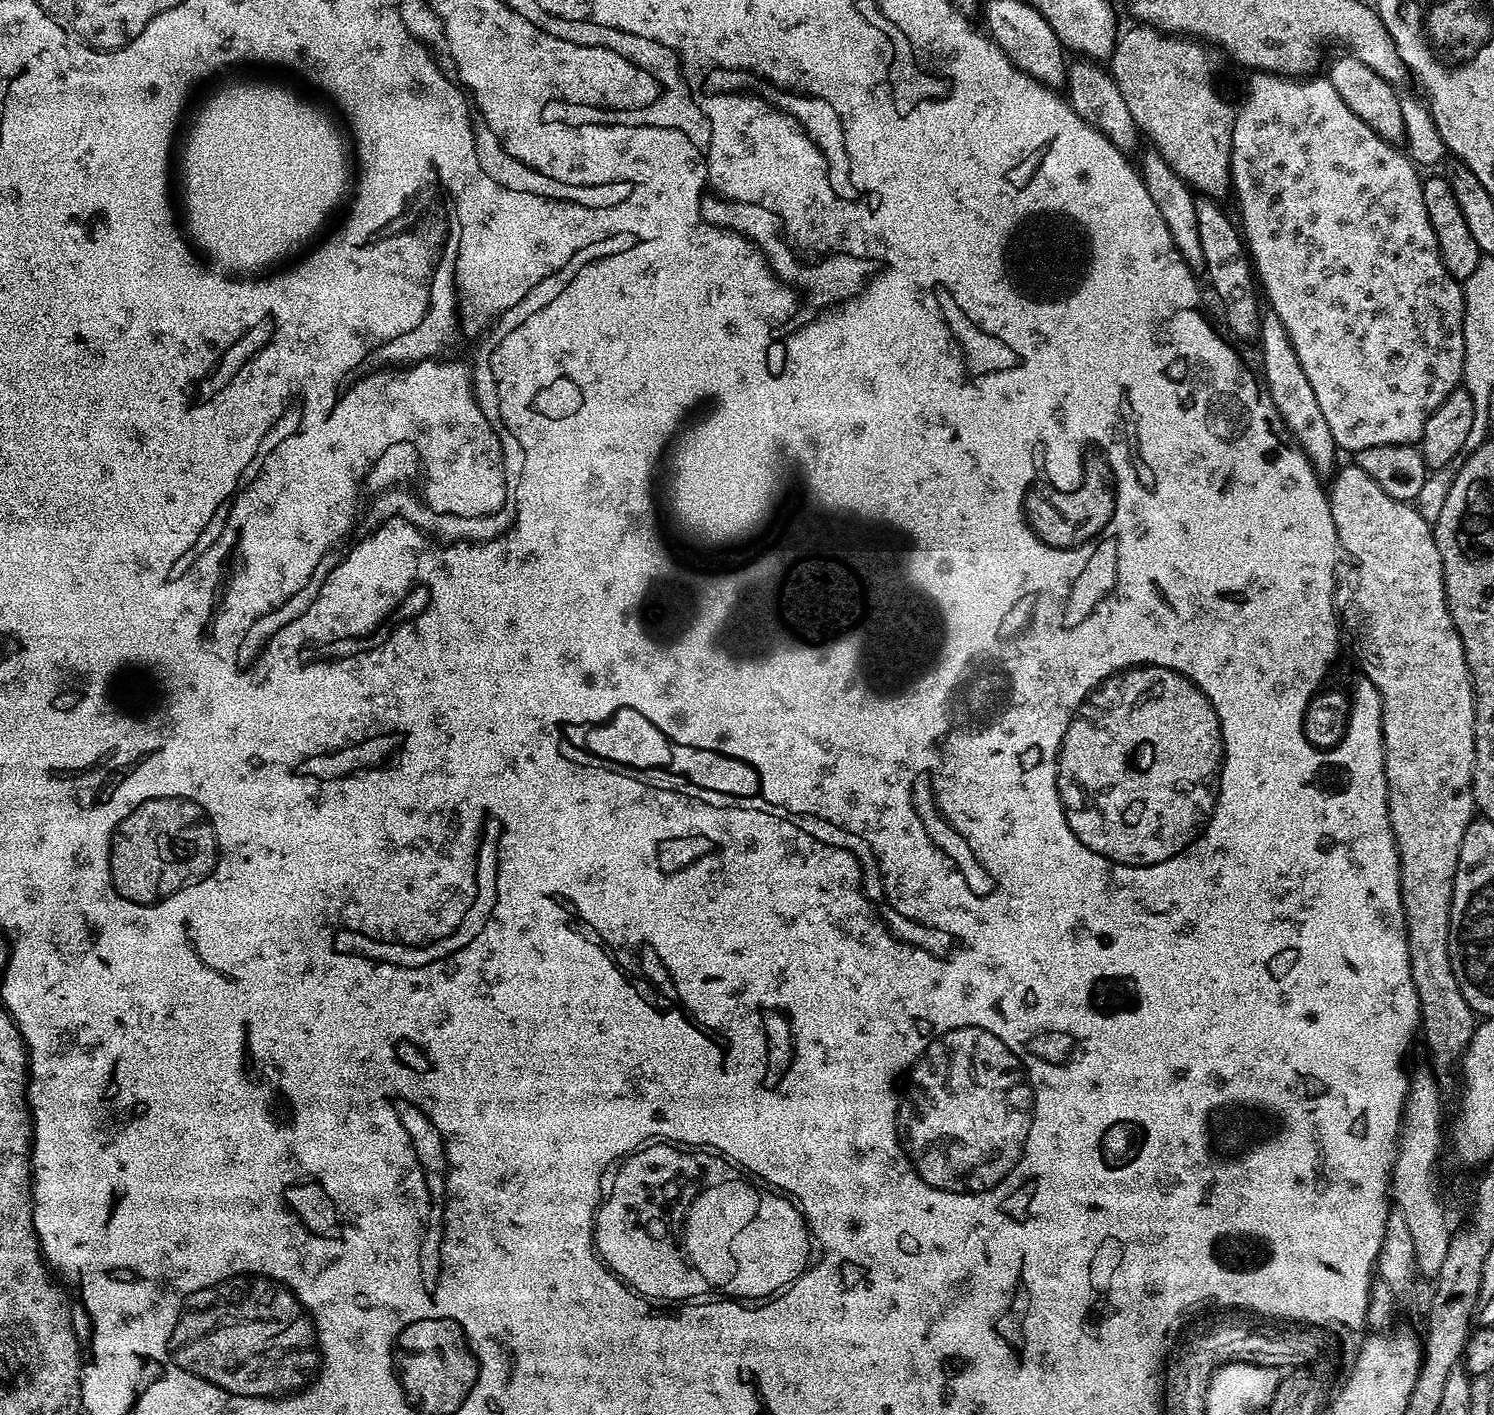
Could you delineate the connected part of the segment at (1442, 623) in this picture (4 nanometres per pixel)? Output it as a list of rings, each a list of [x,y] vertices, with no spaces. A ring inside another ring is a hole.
[[[1354,462],[1348,464],[1341,463],[1335,469],[1331,477],[1328,501],[1332,507],[1332,517],[1334,518],[1334,530],[1336,531],[1336,542],[1339,551],[1348,559],[1348,569],[1341,571],[1338,576],[1338,587],[1336,590],[1335,605],[1340,611],[1341,619],[1347,628],[1346,632],[1352,635],[1352,640],[1356,643],[1356,656],[1361,673],[1370,678],[1370,682],[1380,692],[1382,698],[1382,738],[1384,739],[1384,769],[1386,770],[1386,782],[1388,783],[1388,813],[1390,814],[1390,826],[1396,839],[1396,848],[1400,851],[1400,893],[1402,894],[1402,906],[1404,907],[1404,917],[1408,927],[1408,949],[1410,950],[1410,968],[1414,978],[1414,986],[1418,990],[1418,1002],[1420,1003],[1420,1028],[1424,1032],[1424,1044],[1428,1047],[1428,1052],[1432,1055],[1430,1068],[1435,1073],[1439,1081],[1439,1087],[1457,1087],[1458,1080],[1452,1077],[1452,1071],[1457,1071],[1458,1065],[1464,1059],[1464,1051],[1472,1041],[1472,1036],[1476,1032],[1478,1017],[1472,1011],[1471,1006],[1462,998],[1462,990],[1458,986],[1458,978],[1452,969],[1452,959],[1448,943],[1450,942],[1450,906],[1452,905],[1452,887],[1454,886],[1454,874],[1458,866],[1458,850],[1462,846],[1462,836],[1466,834],[1466,828],[1474,818],[1477,811],[1476,799],[1472,783],[1474,782],[1474,770],[1476,769],[1476,695],[1472,689],[1472,675],[1466,662],[1466,654],[1462,646],[1462,638],[1452,621],[1452,615],[1448,609],[1448,595],[1444,589],[1444,567],[1440,551],[1436,545],[1434,528],[1431,523],[1424,521],[1424,516],[1418,509],[1412,508],[1411,503],[1403,500],[1390,498],[1366,470],[1362,470]]]

